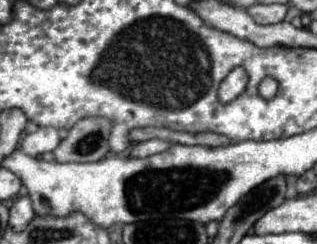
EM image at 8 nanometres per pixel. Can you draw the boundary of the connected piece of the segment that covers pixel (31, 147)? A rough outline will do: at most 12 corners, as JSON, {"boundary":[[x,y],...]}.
{"boundary":[[38,128],[22,138],[28,156],[52,152],[60,144],[56,128]]}

